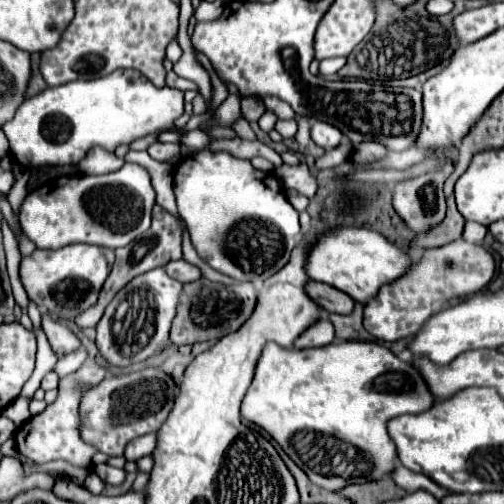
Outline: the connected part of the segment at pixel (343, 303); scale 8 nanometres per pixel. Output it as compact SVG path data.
M311 281L311 283L307 285L307 293L309 293L327 313L349 315L349 313L353 311L353 307L355 307L353 299L351 299L347 293L331 287L331 285L323 285L323 283Z

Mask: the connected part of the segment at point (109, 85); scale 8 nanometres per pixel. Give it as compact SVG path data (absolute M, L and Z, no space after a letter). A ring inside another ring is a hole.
M117 69L111 75L91 81L73 81L59 87L49 87L43 93L25 99L15 117L3 125L3 133L9 139L15 161L27 169L41 169L51 165L75 165L95 145L115 151L119 143L131 143L155 131L171 129L173 121L183 115L183 91L171 87L155 87L147 77L135 69Z

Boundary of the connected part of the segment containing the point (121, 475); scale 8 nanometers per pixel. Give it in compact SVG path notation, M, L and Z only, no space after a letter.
M97 465L95 473L101 477L105 485L121 485L125 481L125 471L111 465Z

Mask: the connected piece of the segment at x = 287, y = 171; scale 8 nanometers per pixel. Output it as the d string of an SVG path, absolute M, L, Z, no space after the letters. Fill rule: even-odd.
M301 163L297 167L289 167L289 165L281 165L275 169L275 177L279 179L279 183L283 185L283 189L295 189L299 191L301 195L313 199L315 191L317 191L317 181L311 173L311 169Z

